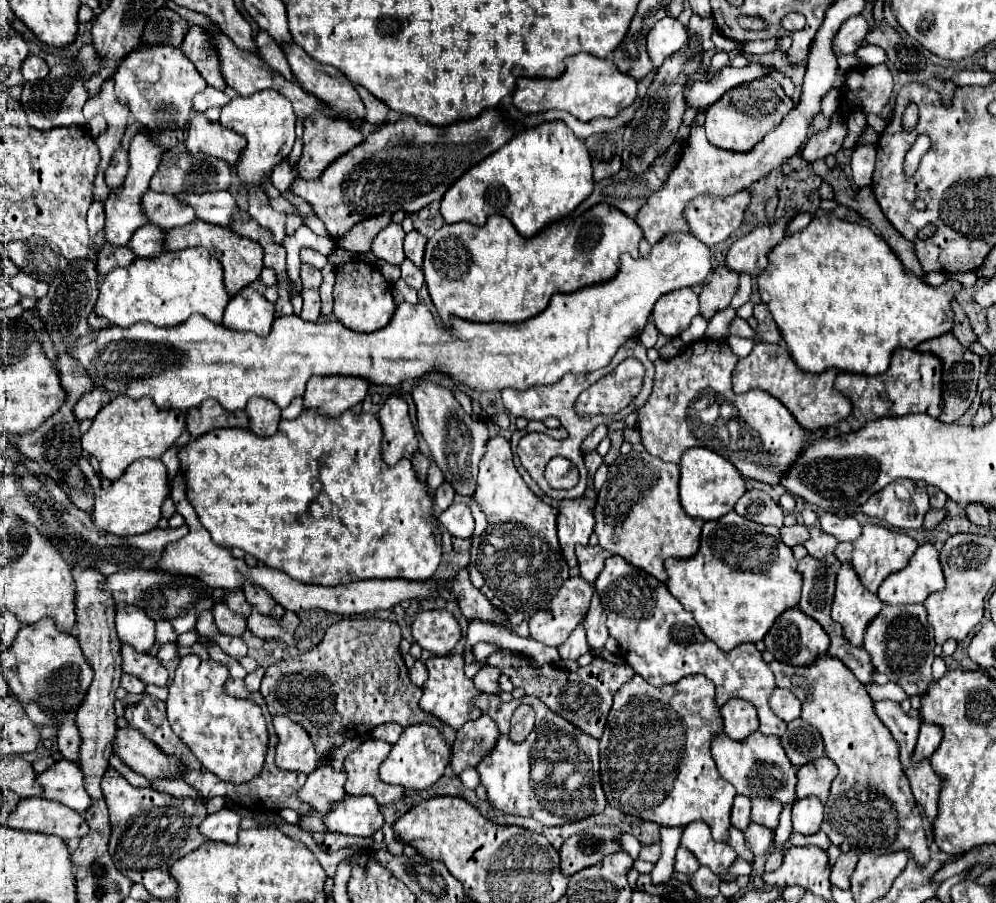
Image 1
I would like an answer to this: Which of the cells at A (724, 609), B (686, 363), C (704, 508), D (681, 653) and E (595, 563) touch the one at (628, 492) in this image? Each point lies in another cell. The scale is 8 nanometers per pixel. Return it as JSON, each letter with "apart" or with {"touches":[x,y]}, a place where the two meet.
{"A":{"touches":[683,558]},"B":{"touches":[657,457]},"C":{"touches":[680,500]},"D":{"touches":[638,568]},"E":{"touches":[604,548]}}

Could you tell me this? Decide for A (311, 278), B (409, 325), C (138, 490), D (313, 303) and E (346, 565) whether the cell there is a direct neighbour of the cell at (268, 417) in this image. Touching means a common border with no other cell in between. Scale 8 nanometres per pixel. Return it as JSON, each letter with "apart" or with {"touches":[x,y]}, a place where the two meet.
{"A":"apart","B":{"touches":[265,398]},"C":"apart","D":"apart","E":{"touches":[265,436]}}

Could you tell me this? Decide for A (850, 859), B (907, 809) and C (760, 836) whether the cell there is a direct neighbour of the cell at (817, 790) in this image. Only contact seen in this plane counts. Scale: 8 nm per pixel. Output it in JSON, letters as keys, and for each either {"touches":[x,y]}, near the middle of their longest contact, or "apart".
{"A":"apart","B":{"touches":[834,778]},"C":"apart"}

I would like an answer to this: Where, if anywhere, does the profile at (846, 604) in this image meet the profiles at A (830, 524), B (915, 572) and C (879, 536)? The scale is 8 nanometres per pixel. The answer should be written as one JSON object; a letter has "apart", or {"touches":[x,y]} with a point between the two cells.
{"A":"apart","B":{"touches":[878,598]},"C":{"touches":[858,577]}}

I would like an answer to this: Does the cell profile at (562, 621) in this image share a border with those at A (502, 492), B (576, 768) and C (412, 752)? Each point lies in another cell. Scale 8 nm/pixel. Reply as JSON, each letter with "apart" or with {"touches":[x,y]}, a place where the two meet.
{"A":{"touches":[550,600]},"B":"apart","C":"apart"}

